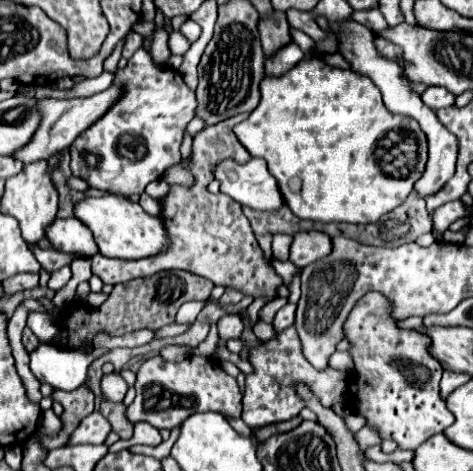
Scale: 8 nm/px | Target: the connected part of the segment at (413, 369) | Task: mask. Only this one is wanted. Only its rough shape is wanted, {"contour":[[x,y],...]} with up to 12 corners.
{"contour":[[368,292],[344,330],[356,410],[416,450],[454,424],[428,338]]}

